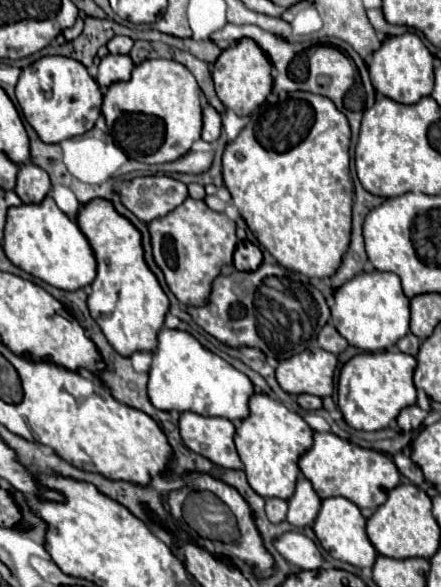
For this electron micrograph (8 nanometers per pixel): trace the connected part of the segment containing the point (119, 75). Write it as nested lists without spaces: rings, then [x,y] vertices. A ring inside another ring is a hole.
[[[109,54],[101,60],[99,64],[99,74],[97,74],[97,82],[99,86],[111,86],[115,82],[125,82],[131,78],[131,70],[133,70],[133,60],[125,54]]]

